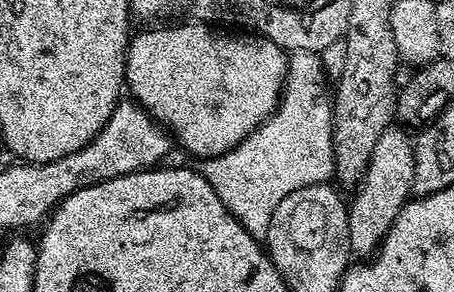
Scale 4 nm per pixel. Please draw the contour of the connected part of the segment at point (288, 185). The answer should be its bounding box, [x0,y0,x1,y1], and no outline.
[196,51,334,241]

